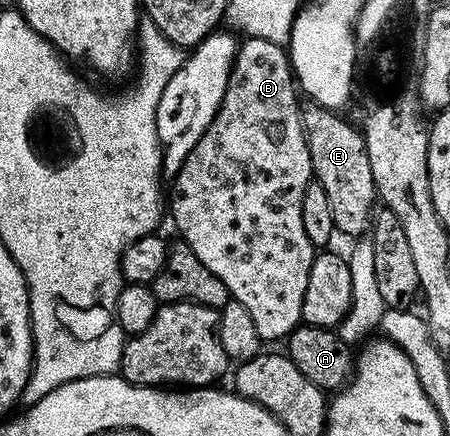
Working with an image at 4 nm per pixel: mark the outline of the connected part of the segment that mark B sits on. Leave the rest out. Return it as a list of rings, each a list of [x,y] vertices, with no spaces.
[[[247,37],[245,41],[238,47],[234,66],[230,70],[228,88],[222,97],[218,114],[212,120],[212,124],[208,124],[204,136],[200,136],[196,148],[192,148],[192,152],[188,152],[188,160],[184,160],[178,175],[172,179],[174,191],[171,194],[169,191],[168,194],[168,214],[169,217],[170,214],[174,217],[174,226],[182,233],[179,234],[181,241],[187,242],[192,248],[192,252],[196,252],[196,256],[200,256],[202,263],[208,267],[208,272],[216,272],[216,276],[220,276],[220,280],[224,280],[231,299],[244,304],[244,308],[248,308],[252,321],[256,323],[256,332],[260,332],[263,343],[270,344],[270,342],[278,341],[281,343],[283,340],[289,339],[296,327],[303,325],[304,291],[308,289],[308,272],[312,268],[316,248],[308,240],[308,235],[304,233],[304,220],[300,216],[300,204],[304,200],[304,188],[308,188],[314,169],[308,156],[306,133],[302,127],[302,106],[300,101],[298,102],[300,94],[296,89],[294,72],[290,69],[289,53],[283,47],[272,44],[263,38]]]

